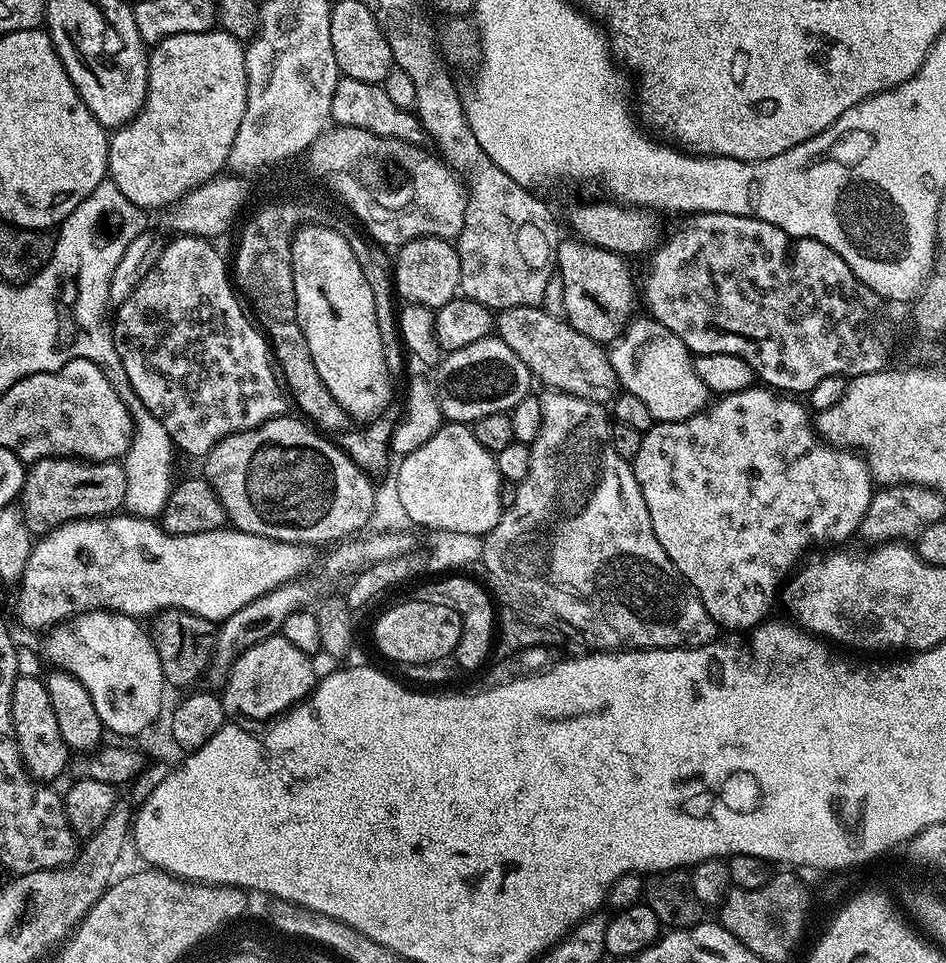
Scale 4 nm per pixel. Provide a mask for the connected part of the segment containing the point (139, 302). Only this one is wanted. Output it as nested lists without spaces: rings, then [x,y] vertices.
[[[181,234],[172,238],[169,244],[167,241],[161,247],[158,262],[154,262],[150,274],[146,274],[146,278],[142,278],[142,282],[138,282],[134,294],[130,294],[130,298],[126,298],[126,302],[122,302],[122,306],[115,309],[116,321],[111,321],[110,324],[112,341],[116,347],[118,358],[126,370],[126,375],[130,377],[130,386],[134,386],[138,398],[145,403],[147,410],[156,415],[162,424],[166,426],[166,431],[175,447],[181,453],[184,451],[188,456],[207,457],[212,449],[220,445],[227,436],[240,436],[243,433],[251,432],[252,429],[265,424],[267,420],[273,420],[275,416],[285,415],[286,412],[286,408],[284,408],[286,392],[278,379],[278,372],[274,367],[269,341],[260,328],[258,330],[252,325],[251,318],[244,316],[245,305],[242,303],[233,281],[230,279],[229,265],[228,268],[224,265],[224,260],[220,257],[219,250],[212,244],[215,243],[211,239],[202,236]]]

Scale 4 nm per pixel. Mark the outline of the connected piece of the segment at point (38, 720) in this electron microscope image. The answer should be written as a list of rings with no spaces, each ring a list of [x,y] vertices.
[[[27,674],[17,676],[12,699],[12,721],[24,765],[37,781],[52,782],[64,767],[69,767],[70,749],[58,730],[58,718],[54,718],[54,706],[50,706],[48,686],[41,677],[39,680]]]

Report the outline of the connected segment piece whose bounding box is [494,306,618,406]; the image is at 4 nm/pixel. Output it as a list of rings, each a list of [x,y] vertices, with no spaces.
[[[514,306],[499,309],[494,316],[494,332],[498,339],[506,342],[506,346],[510,346],[510,350],[514,350],[514,354],[518,354],[518,358],[522,358],[528,371],[539,383],[540,380],[544,383],[545,389],[565,392],[601,406],[607,405],[617,395],[616,375],[614,368],[610,366],[605,345],[586,338],[586,334],[574,330],[567,319],[554,318],[543,306]]]

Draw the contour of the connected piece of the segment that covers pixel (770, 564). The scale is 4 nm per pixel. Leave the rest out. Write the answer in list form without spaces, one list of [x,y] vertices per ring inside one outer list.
[[[753,386],[750,388],[744,388],[741,392],[729,392],[721,395],[720,400],[709,403],[705,411],[698,412],[696,415],[686,418],[685,420],[679,420],[678,422],[670,422],[665,424],[663,422],[653,423],[652,429],[649,432],[645,432],[642,435],[642,446],[638,446],[638,454],[630,461],[632,465],[632,472],[636,476],[638,486],[642,490],[642,498],[646,502],[646,510],[650,510],[650,522],[652,523],[652,529],[654,534],[658,538],[658,542],[662,542],[662,550],[666,550],[666,554],[670,558],[670,562],[674,562],[674,566],[684,575],[690,582],[692,589],[698,593],[702,598],[702,602],[706,606],[706,610],[710,614],[710,618],[714,618],[714,622],[721,628],[733,628],[734,631],[740,632],[745,630],[751,630],[758,624],[763,624],[769,619],[768,611],[772,608],[772,603],[777,603],[778,593],[781,591],[782,585],[789,579],[790,573],[801,563],[800,555],[807,550],[811,544],[820,544],[823,540],[844,540],[851,532],[855,533],[859,529],[862,518],[866,514],[866,510],[870,506],[872,501],[872,494],[874,491],[874,477],[871,469],[868,468],[867,459],[863,455],[857,454],[855,451],[847,448],[838,448],[834,444],[828,443],[823,436],[816,429],[813,417],[810,415],[809,409],[805,407],[803,403],[799,404],[799,399],[793,398],[788,394],[781,394],[779,391],[773,390],[767,386]]]

